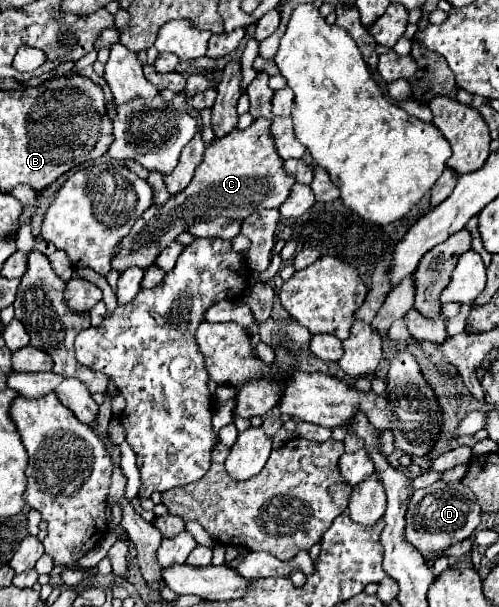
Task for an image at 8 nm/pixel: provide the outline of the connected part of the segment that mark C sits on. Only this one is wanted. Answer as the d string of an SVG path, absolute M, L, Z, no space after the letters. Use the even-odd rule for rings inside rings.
M257 118L249 128L233 130L225 138L211 142L191 184L181 194L171 196L165 206L151 206L133 224L131 232L123 238L121 252L113 258L113 268L125 272L129 266L153 266L159 252L195 220L213 220L221 214L227 218L247 218L263 208L279 208L287 200L295 178L283 170L283 158L275 150L269 128L271 120Z

